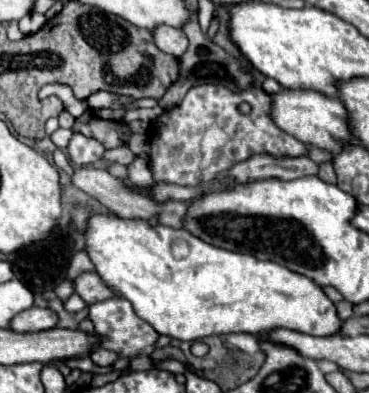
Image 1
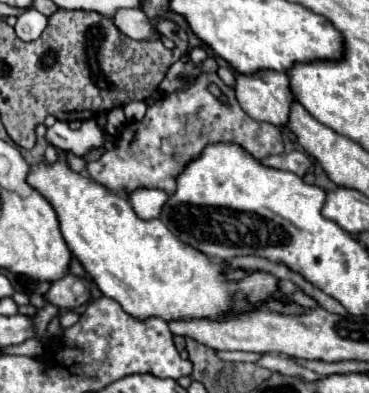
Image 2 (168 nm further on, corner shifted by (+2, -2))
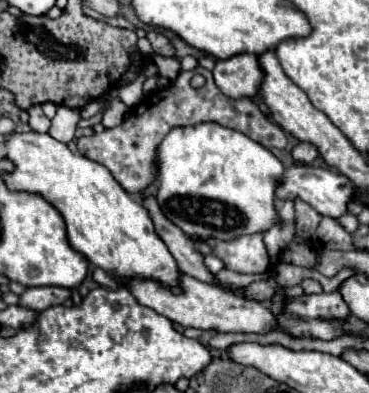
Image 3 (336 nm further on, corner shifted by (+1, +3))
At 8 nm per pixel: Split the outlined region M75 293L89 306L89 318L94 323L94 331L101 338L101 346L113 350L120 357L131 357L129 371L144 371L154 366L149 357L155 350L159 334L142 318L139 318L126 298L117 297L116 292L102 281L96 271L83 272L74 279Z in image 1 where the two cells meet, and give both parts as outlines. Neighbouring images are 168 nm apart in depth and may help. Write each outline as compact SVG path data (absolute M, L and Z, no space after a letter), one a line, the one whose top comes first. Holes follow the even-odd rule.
M96 271L83 272L74 279L75 293L86 302L86 305L103 302L109 298L117 297L116 292L102 281Z
M114 297L89 305L89 318L94 323L94 331L101 338L101 346L113 350L120 357L131 357L129 371L144 371L154 366L149 357L155 350L159 334L142 318L139 318L126 298Z

